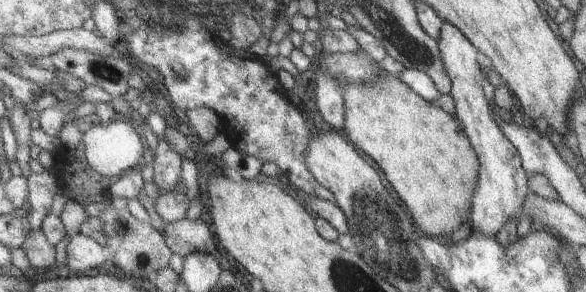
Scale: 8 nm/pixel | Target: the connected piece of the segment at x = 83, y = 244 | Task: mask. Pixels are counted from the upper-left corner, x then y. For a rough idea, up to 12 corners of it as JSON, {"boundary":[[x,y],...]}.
{"boundary":[[82,233],[70,238],[67,267],[88,274],[107,261],[104,247]]}

